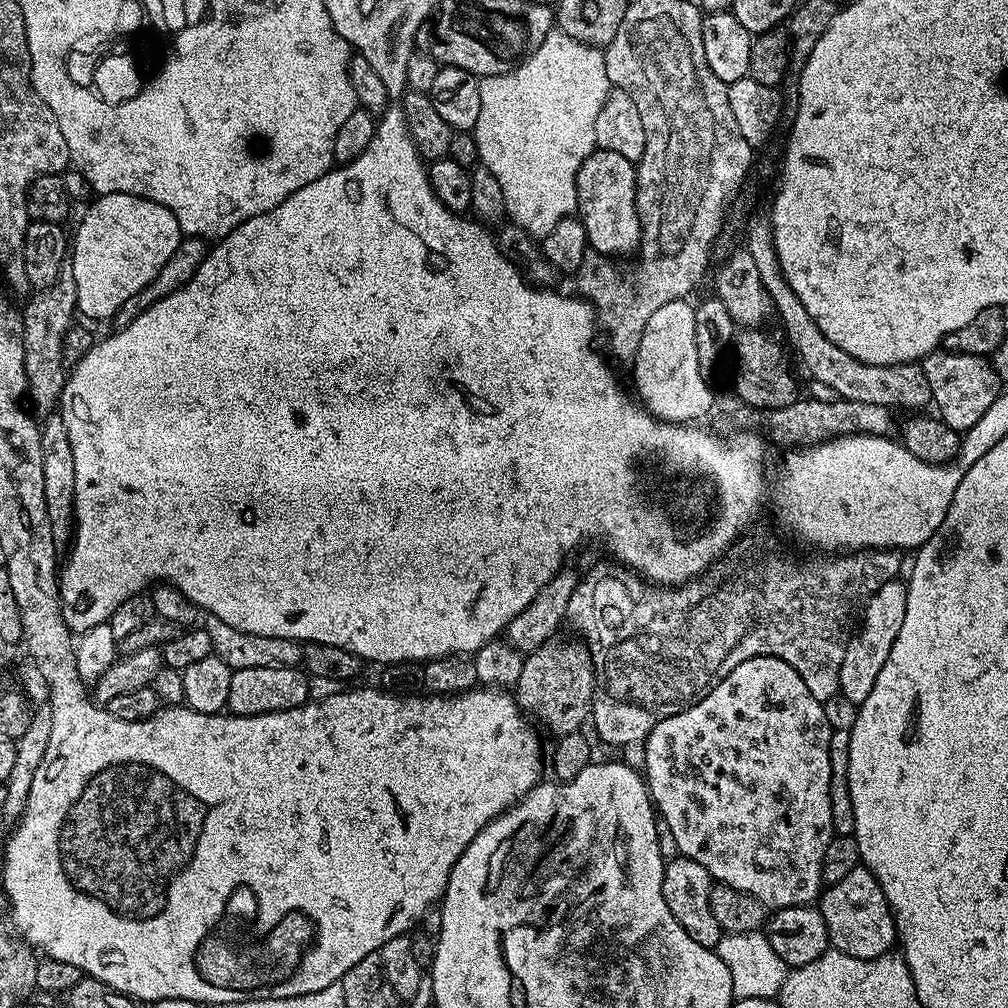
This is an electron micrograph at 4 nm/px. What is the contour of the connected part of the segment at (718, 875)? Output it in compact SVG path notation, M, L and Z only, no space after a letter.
M755 656L730 670L726 678L722 678L708 690L696 704L689 708L681 708L673 716L662 716L656 721L654 730L650 730L647 740L642 745L644 751L643 775L646 777L648 794L658 813L659 819L666 827L667 835L678 842L679 855L689 856L694 862L702 862L712 875L713 881L730 886L739 892L745 892L755 898L765 909L775 910L786 906L815 905L822 891L822 862L826 854L826 846L834 835L830 822L830 738L833 725L828 725L828 716L824 713L825 705L810 690L806 690L806 682L786 662L773 656Z

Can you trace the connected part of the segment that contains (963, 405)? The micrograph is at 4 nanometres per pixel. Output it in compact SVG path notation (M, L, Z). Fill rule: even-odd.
M937 350L924 357L922 367L926 382L930 382L931 403L934 408L936 404L935 411L939 419L943 420L945 426L961 434L974 426L974 422L978 422L978 418L982 418L982 414L990 410L990 406L994 406L994 398L998 398L1002 391L991 359L983 356Z

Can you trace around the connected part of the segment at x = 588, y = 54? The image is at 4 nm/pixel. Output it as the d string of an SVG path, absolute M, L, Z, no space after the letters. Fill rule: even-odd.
M553 30L546 34L542 46L534 50L512 72L485 76L480 80L482 110L474 129L479 163L502 186L502 198L507 219L522 226L530 235L542 238L558 226L558 222L577 211L576 179L582 162L597 149L594 122L598 110L606 102L610 85L603 51L583 44L570 34Z

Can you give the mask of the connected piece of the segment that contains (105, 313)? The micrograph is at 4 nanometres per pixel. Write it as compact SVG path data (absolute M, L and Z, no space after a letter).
M134 194L97 195L96 201L84 212L80 225L76 228L76 236L70 240L70 263L76 287L76 310L80 316L95 322L111 321L115 317L118 306L127 302L138 290L142 290L154 278L158 278L158 270L170 262L170 254L178 250L182 239L182 229L178 218L166 206L148 200L144 196Z

